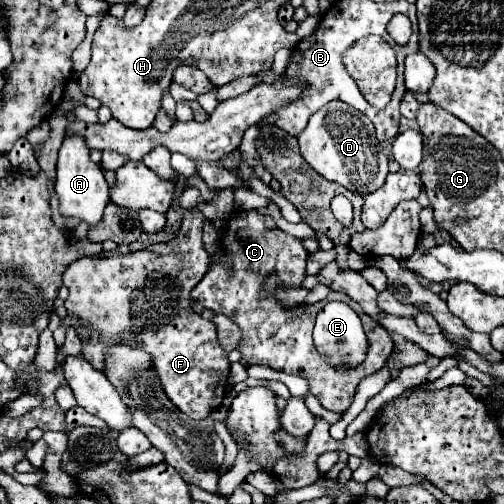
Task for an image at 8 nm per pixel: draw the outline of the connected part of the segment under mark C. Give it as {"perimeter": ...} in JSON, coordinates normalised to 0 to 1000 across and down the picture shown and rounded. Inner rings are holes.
{"perimeter":[[[500,415],[500,419],[476,419],[468,431],[456,435],[452,470],[440,482],[444,482],[444,522],[421,518],[417,538],[377,577],[381,617],[417,613],[425,621],[460,633],[480,653],[480,681],[472,696],[480,700],[480,712],[492,724],[536,724],[548,736],[603,748],[611,756],[615,776],[631,788],[639,808],[679,823],[694,808],[710,760],[766,724],[782,688],[774,677],[774,661],[762,649],[754,649],[742,633],[730,633],[730,625],[722,625],[718,609],[706,597],[694,597],[690,605],[718,633],[722,657],[734,677],[734,692],[726,716],[710,732],[659,732],[643,716],[643,708],[631,704],[619,681],[627,621],[643,609],[639,597],[627,605],[599,601],[591,609],[567,613],[552,601],[548,577],[528,593],[512,589],[524,554],[532,546],[556,550],[556,569],[587,569],[587,573],[595,569],[595,562],[603,558],[603,534],[611,514],[611,498],[603,494],[599,478],[556,454],[548,458],[528,454],[524,431],[508,415]],[[452,526],[460,526],[460,534],[452,534]]]}

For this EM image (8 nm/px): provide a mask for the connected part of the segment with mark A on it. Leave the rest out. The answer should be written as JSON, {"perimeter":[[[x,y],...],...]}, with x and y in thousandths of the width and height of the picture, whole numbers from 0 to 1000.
{"perimeter":[[[139,268],[127,276],[115,308],[115,355],[111,383],[119,391],[119,423],[131,431],[159,431],[175,446],[190,446],[202,435],[206,411],[214,407],[218,371],[202,347],[202,335],[179,315],[175,288],[159,268]]]}

